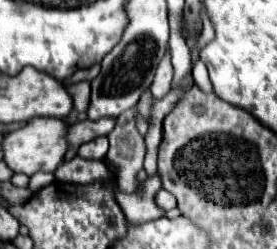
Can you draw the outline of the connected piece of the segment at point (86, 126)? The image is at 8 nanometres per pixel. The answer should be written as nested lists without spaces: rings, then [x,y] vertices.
[[[103,117],[103,119],[97,119],[97,121],[91,121],[91,119],[85,119],[85,121],[79,121],[75,123],[71,129],[69,129],[69,143],[73,149],[77,149],[81,143],[87,143],[87,141],[93,141],[101,135],[109,135],[115,127],[115,119],[109,119],[109,117]]]

